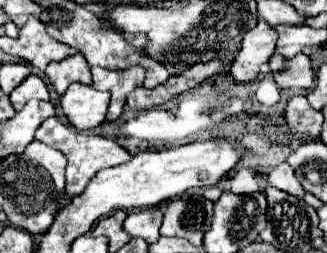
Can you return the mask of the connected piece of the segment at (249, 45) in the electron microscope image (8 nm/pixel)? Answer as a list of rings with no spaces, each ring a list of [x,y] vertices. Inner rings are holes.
[[[259,20],[257,28],[245,34],[241,50],[231,64],[231,76],[237,82],[249,82],[257,78],[261,64],[265,64],[275,52],[275,44],[277,44],[275,28],[269,22]]]

